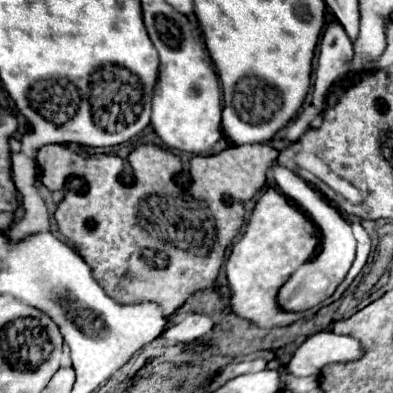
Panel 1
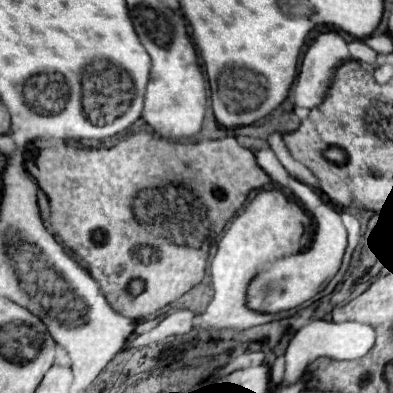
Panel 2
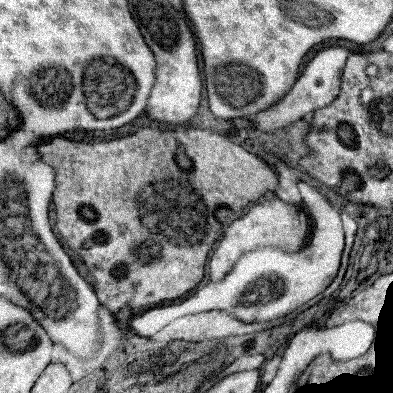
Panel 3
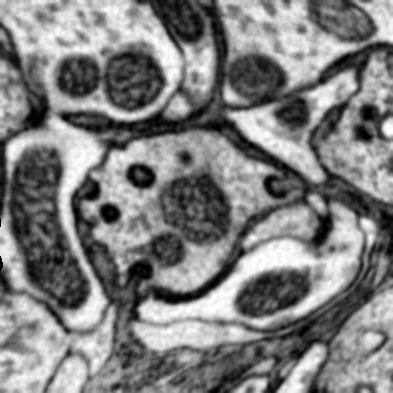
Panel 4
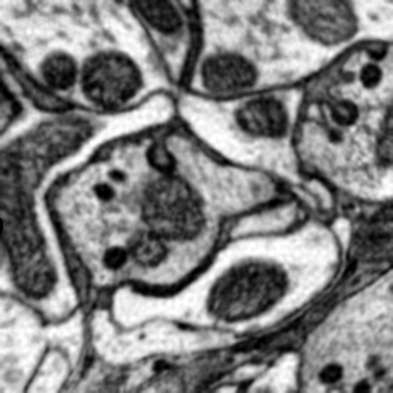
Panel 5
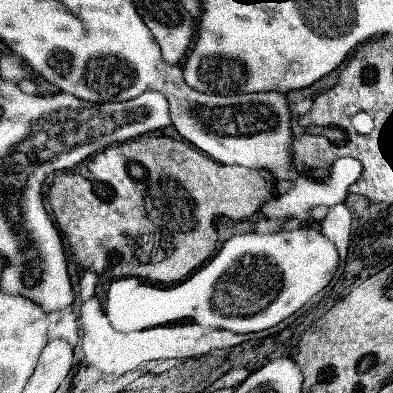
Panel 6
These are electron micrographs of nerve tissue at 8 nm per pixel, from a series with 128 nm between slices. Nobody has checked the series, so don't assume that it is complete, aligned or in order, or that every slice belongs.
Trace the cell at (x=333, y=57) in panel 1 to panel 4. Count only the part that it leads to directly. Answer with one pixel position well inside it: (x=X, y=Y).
(x=277, y=129)

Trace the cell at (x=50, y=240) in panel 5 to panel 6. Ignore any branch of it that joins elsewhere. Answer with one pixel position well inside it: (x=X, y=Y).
(x=38, y=136)

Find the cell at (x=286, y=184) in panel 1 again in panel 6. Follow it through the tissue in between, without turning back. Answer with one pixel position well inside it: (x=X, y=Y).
(x=256, y=281)

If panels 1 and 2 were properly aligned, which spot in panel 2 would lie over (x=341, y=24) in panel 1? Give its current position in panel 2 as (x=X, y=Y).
(x=325, y=13)

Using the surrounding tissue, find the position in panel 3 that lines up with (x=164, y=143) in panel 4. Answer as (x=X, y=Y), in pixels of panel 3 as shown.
(x=142, y=144)

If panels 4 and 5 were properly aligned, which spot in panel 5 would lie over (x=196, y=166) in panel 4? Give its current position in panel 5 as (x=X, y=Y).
(x=174, y=167)

